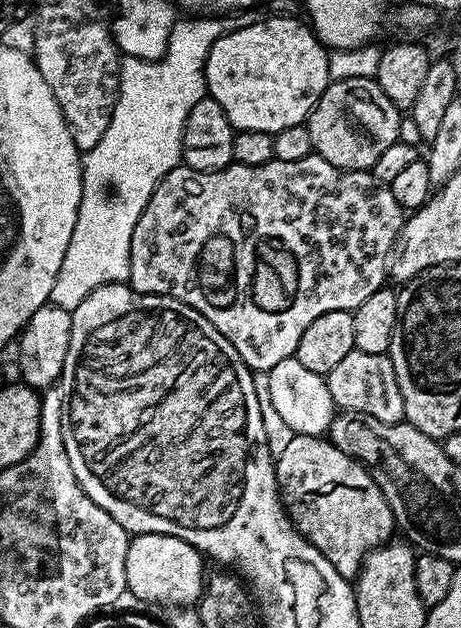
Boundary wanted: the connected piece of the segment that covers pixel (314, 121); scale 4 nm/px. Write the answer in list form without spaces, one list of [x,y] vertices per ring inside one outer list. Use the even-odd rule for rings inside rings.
[[[351,77],[330,82],[307,120],[312,150],[323,161],[344,171],[369,171],[391,144],[398,142],[397,134],[402,112],[379,89],[376,78]]]

